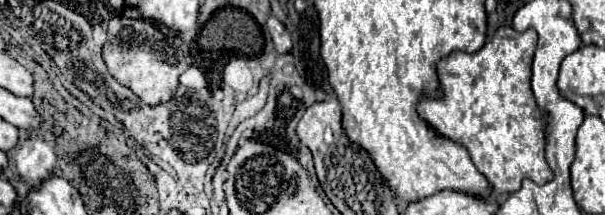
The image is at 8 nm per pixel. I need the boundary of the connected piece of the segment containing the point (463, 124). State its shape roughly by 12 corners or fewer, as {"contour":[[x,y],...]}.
{"contour":[[501,26],[417,104],[493,194],[553,178],[537,32]]}

